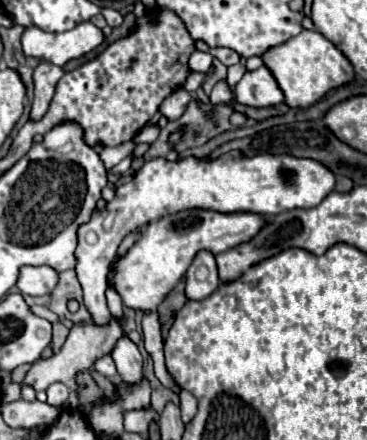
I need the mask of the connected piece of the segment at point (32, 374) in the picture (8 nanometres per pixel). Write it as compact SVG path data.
M112 319L110 327L94 327L92 323L86 323L86 325L74 325L64 347L60 349L58 355L52 355L50 359L38 359L32 363L32 369L28 371L24 383L32 385L36 391L42 391L42 389L48 389L48 385L60 381L68 387L70 395L68 395L68 409L78 409L78 383L76 383L76 375L90 369L96 359L104 357L104 355L110 355L116 341L122 337L122 327L124 323L118 323Z

